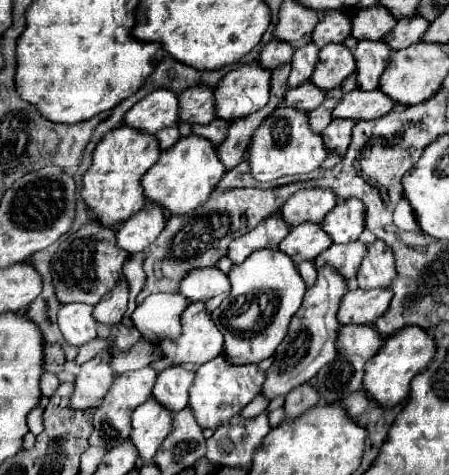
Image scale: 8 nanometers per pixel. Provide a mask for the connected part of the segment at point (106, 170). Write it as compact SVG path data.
M128 126L114 128L106 132L106 136L100 140L100 144L94 150L92 166L86 170L82 178L82 200L88 206L90 212L94 212L96 220L102 226L114 228L120 222L128 220L132 214L142 210L146 198L140 186L140 178L146 174L154 162L158 162L160 146L154 136L132 130Z

